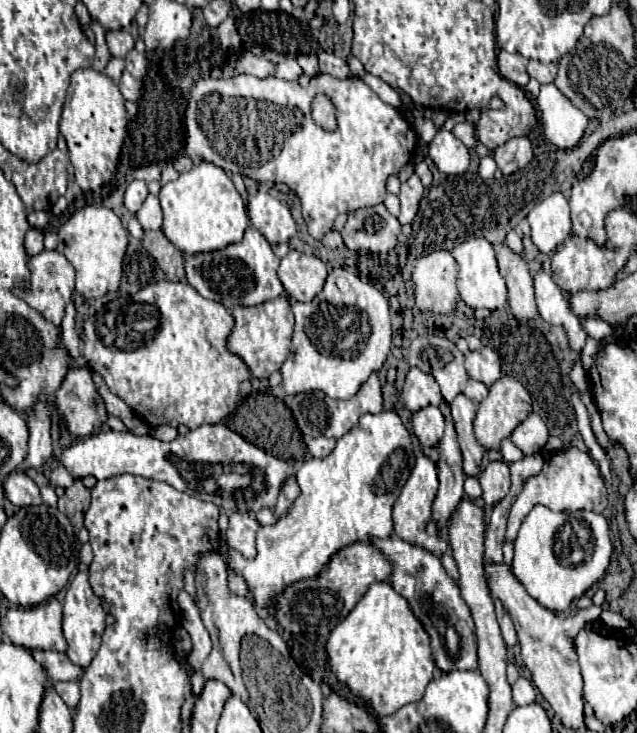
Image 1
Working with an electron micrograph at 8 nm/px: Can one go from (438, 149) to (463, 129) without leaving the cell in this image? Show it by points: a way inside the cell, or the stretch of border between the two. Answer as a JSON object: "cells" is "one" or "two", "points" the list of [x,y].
{"cells":"two","points":[[449,128],[451,132],[458,139],[460,139],[460,141],[462,141],[462,143],[464,143],[466,147],[469,147],[470,149]]}

